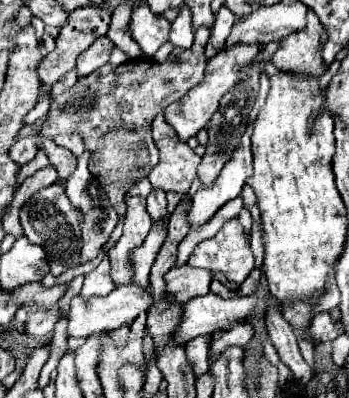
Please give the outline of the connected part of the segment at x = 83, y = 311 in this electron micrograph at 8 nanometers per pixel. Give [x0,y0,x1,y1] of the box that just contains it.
[68,285,154,337]

